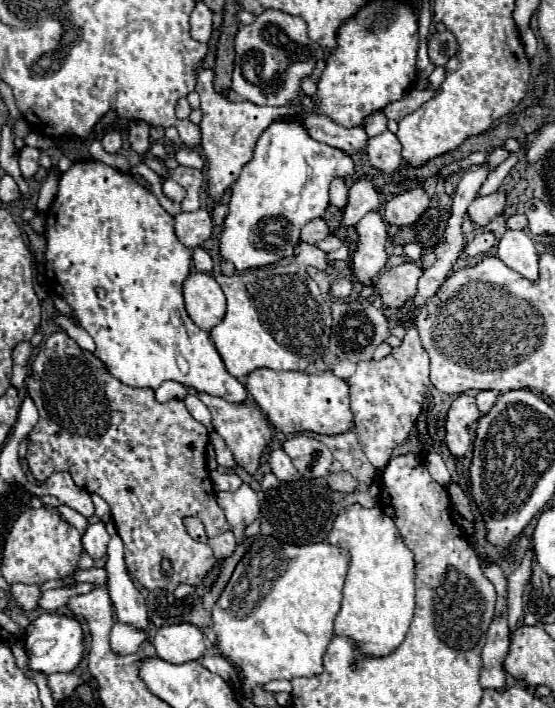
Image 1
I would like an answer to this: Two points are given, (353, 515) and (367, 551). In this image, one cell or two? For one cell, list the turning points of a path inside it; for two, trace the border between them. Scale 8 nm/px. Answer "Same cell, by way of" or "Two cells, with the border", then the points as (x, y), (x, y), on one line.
Same cell, by way of (357, 533)

